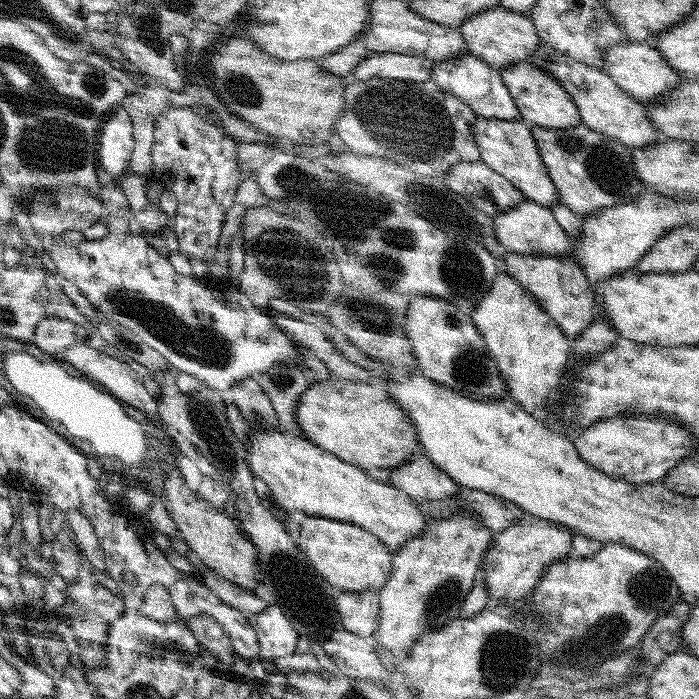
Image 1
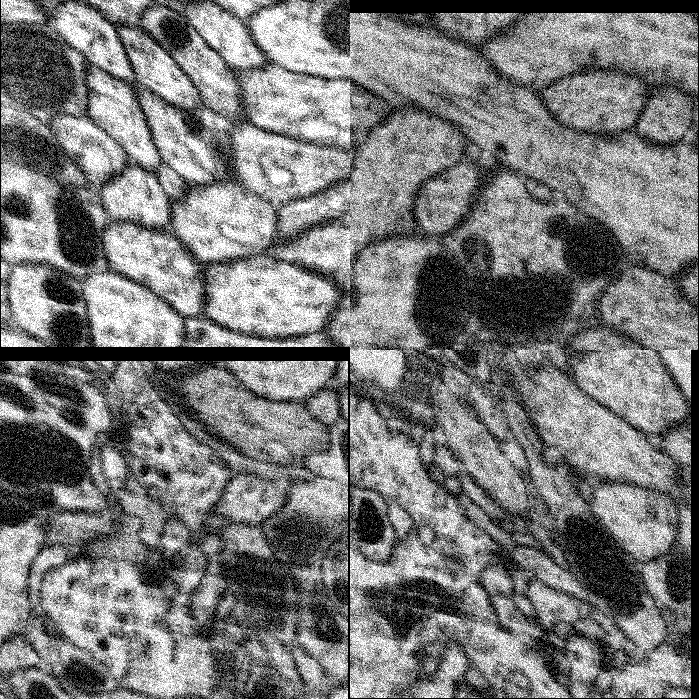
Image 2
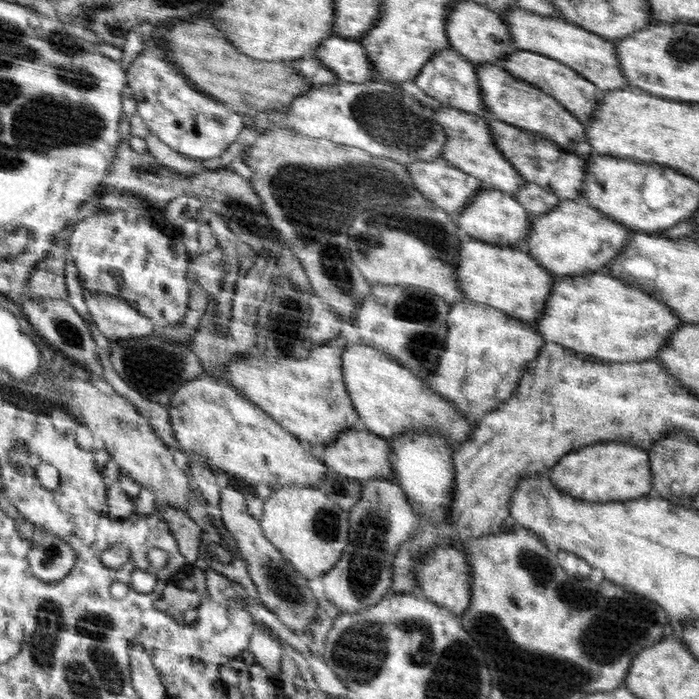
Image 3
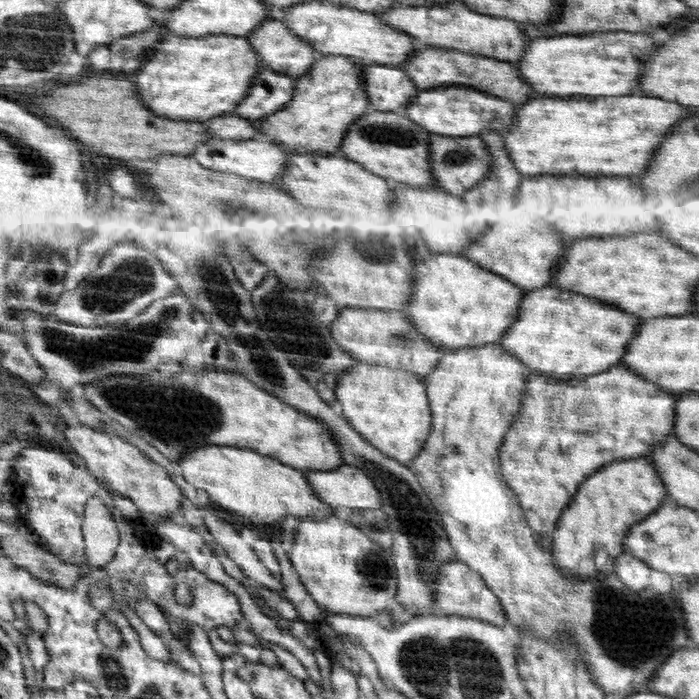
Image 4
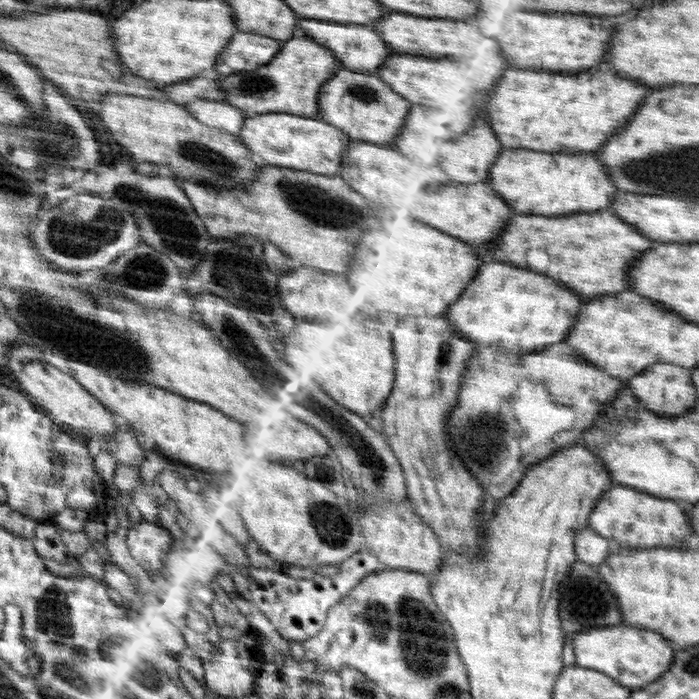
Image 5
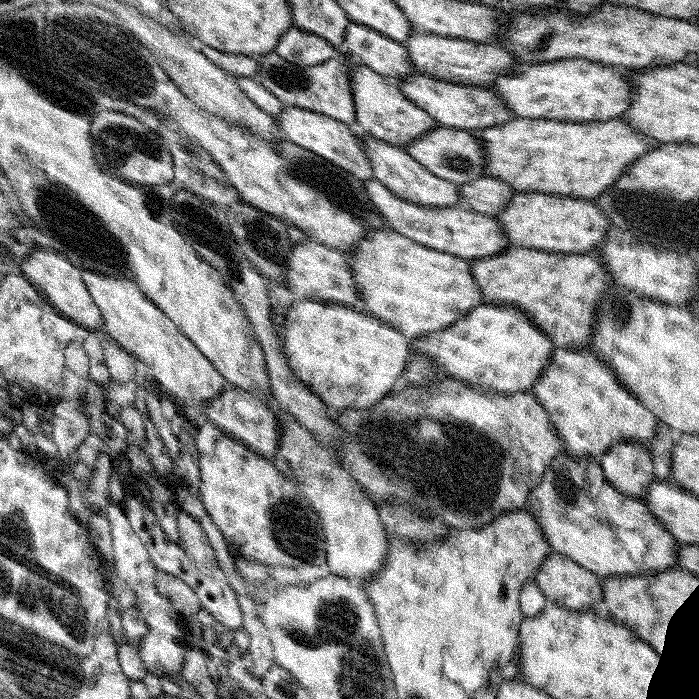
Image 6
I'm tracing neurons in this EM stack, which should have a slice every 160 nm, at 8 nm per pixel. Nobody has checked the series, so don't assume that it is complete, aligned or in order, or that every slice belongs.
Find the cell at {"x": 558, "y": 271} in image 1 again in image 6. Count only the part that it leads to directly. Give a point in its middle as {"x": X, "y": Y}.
{"x": 424, "y": 291}

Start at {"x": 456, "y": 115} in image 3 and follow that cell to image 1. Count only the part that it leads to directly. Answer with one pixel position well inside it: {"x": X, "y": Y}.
{"x": 510, "y": 149}

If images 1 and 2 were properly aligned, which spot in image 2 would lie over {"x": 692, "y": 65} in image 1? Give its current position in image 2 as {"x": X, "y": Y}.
{"x": 317, "y": 59}

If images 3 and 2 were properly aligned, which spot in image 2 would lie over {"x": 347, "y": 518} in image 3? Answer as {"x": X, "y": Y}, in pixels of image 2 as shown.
{"x": 667, "y": 502}

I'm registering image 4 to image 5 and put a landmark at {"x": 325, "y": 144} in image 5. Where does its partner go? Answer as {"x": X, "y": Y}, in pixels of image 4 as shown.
{"x": 329, "y": 180}

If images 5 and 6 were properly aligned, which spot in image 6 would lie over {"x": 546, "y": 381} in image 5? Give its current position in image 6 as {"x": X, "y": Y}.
{"x": 533, "y": 430}

